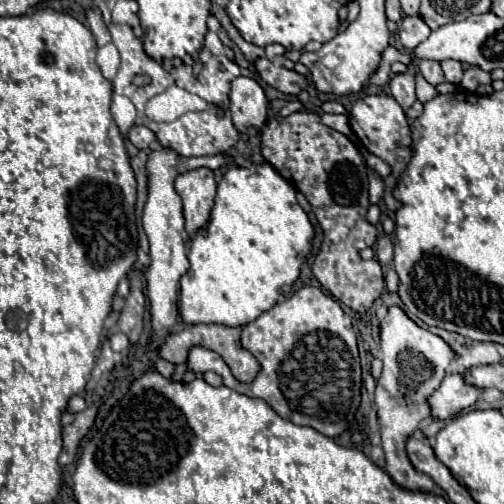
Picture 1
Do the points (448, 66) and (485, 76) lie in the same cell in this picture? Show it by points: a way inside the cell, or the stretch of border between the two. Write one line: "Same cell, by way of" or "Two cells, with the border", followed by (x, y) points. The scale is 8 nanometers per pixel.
Two cells, with the border (460, 86), (464, 75), (465, 65)

